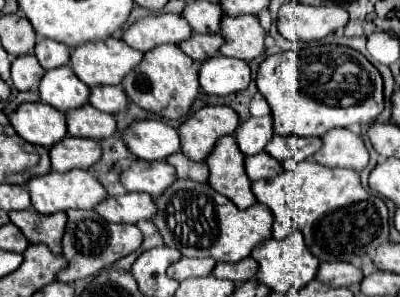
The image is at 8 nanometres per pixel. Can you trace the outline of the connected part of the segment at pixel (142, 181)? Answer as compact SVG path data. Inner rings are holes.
M135 159L131 167L121 173L121 183L127 191L141 191L149 193L153 199L163 195L171 183L175 183L175 167L167 161L141 161Z

